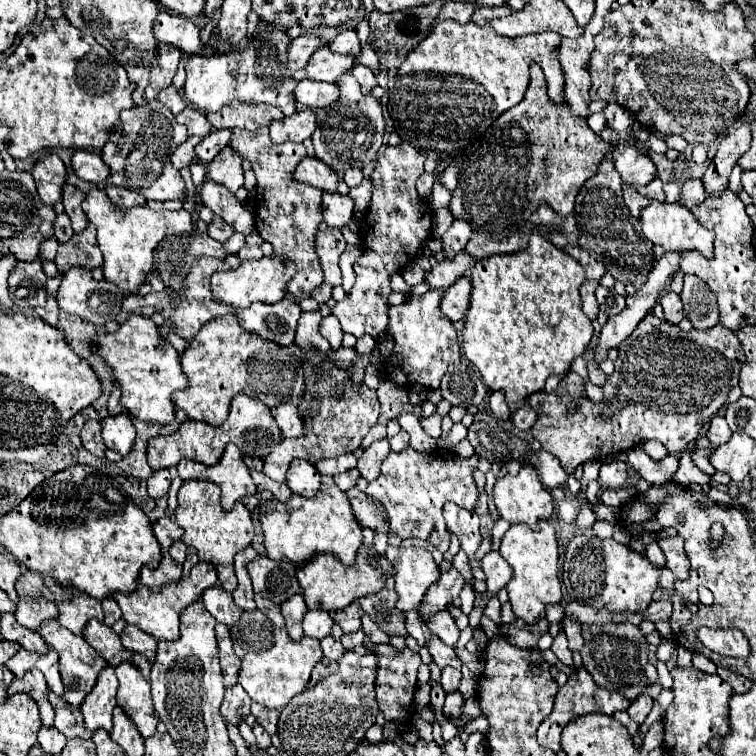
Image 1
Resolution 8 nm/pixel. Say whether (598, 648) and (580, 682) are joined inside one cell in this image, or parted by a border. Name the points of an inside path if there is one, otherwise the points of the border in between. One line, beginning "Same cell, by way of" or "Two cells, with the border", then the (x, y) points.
Two cells, with the border (583, 667), (589, 672), (589, 675), (591, 675), (599, 687), (609, 691), (617, 691), (625, 699), (632, 702)

